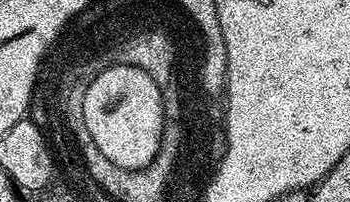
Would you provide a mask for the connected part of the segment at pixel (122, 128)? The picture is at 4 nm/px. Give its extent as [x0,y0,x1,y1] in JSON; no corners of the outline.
[80,65,165,169]

